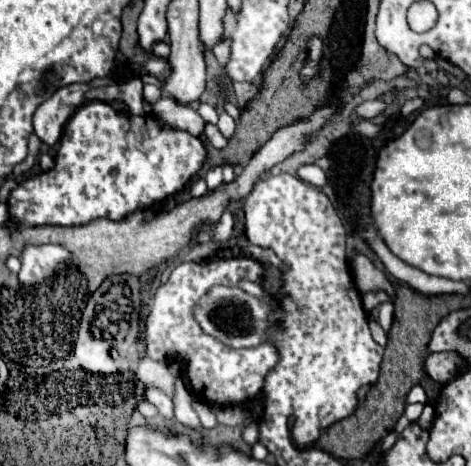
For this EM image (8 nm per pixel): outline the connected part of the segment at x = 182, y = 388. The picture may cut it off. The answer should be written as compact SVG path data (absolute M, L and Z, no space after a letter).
M178 377L176 379L176 393L174 393L174 413L176 413L176 421L180 421L182 425L192 427L192 429L202 429L198 415L190 407L190 401L192 399L194 397L192 397L186 381Z

